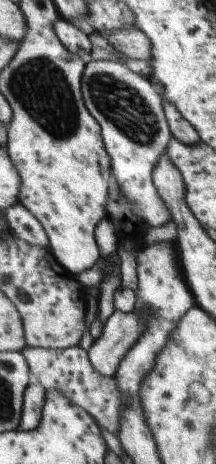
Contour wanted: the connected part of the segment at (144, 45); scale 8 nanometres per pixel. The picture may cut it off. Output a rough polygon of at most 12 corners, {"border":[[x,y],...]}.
{"border":[[138,28],[104,36],[127,58],[154,58],[150,37]]}

